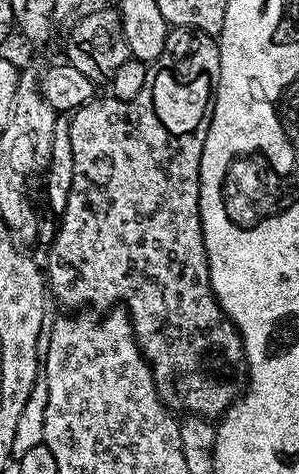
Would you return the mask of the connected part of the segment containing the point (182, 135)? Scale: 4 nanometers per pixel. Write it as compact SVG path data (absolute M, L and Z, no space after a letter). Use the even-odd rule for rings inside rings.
M184 27L172 28L167 37L165 52L162 53L162 55L160 55L160 57L149 67L147 81L143 81L143 89L139 89L137 96L131 97L131 101L123 101L122 99L115 99L112 97L106 97L106 99L94 97L90 99L88 103L83 104L78 111L74 111L68 116L69 128L71 129L71 153L73 154L73 160L75 161L75 169L73 170L73 176L71 177L71 193L67 197L67 209L59 217L58 223L61 224L58 225L57 236L54 237L53 244L49 247L47 287L51 292L52 298L54 295L54 297L57 298L65 307L81 307L77 309L85 309L85 306L89 306L101 307L100 309L113 309L118 305L123 305L124 310L129 312L129 317L133 320L133 332L137 334L137 344L141 346L142 355L144 355L145 360L149 363L150 367L153 368L153 378L157 382L157 391L160 392L161 397L165 400L166 404L173 409L182 407L182 412L190 415L200 415L202 417L214 417L213 415L217 415L216 417L221 417L224 416L226 409L228 409L231 404L236 403L239 396L242 394L243 388L247 383L247 368L245 366L245 346L241 340L241 335L237 331L237 326L226 317L225 310L218 305L215 293L209 284L209 262L207 261L207 249L205 248L205 242L203 241L203 225L201 224L201 210L199 209L199 185L201 184L199 181L199 165L201 164L201 158L203 157L203 141L207 141L207 129L211 129L211 117L213 116L213 110L215 109L215 97L217 96L219 73L221 72L221 48L214 44L212 47L209 43L212 42L199 37L198 32L190 31Z

